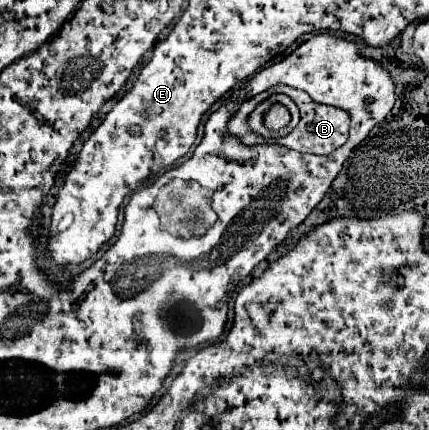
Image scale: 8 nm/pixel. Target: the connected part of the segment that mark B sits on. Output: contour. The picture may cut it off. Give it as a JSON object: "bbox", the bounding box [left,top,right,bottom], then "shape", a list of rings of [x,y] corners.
{"bbox":[270,86,350,154],"shape":[[[278,86],[272,88],[270,94],[274,92],[282,92],[286,96],[290,96],[296,106],[300,108],[300,122],[298,126],[284,138],[278,138],[278,144],[296,150],[296,152],[304,152],[304,154],[330,154],[332,150],[336,150],[338,146],[342,146],[348,138],[348,126],[350,126],[350,116],[334,106],[324,106],[324,104],[316,104],[306,92],[296,90],[296,88],[288,88],[288,86]]]}

